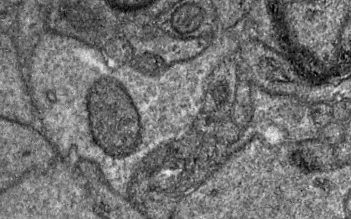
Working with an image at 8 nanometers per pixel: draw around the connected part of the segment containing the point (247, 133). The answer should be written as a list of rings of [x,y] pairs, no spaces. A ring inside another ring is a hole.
[[[251,84],[253,115],[250,122],[242,128],[239,138],[227,146],[228,155],[238,151],[252,138],[258,137],[269,145],[283,143],[301,143],[305,140],[318,139],[321,127],[317,125],[311,105],[298,96],[272,94],[261,87]]]

